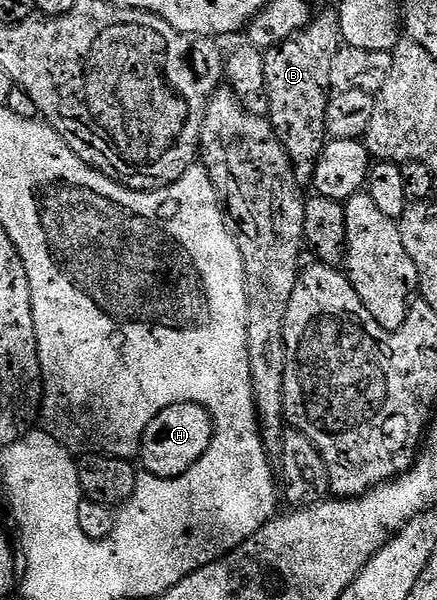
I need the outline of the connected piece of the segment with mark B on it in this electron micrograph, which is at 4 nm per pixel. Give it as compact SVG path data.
M314 16L303 29L289 36L286 41L278 41L272 49L264 50L265 62L265 94L269 100L267 120L273 126L273 132L283 143L287 143L287 152L292 164L308 166L315 157L315 147L309 142L309 133L305 129L297 129L300 125L313 125L322 120L323 98L327 85L327 66L333 53L339 48L339 30L334 18Z

